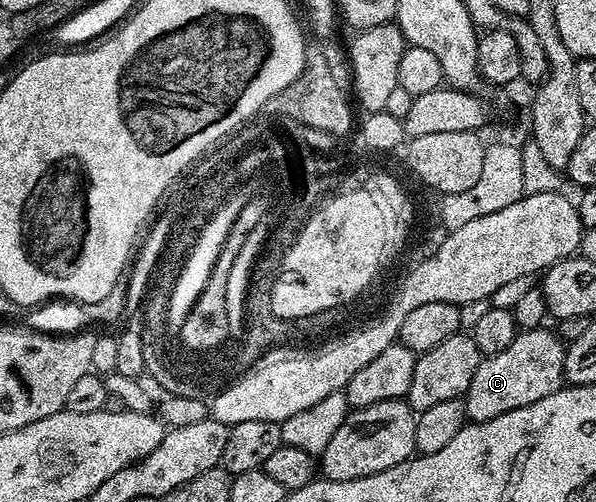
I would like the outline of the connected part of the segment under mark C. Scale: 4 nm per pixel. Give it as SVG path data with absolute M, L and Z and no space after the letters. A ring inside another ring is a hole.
M552 328L522 329L504 351L490 357L482 356L471 387L464 395L465 416L469 421L495 419L495 415L507 415L519 407L539 403L565 381L565 351L567 345Z

